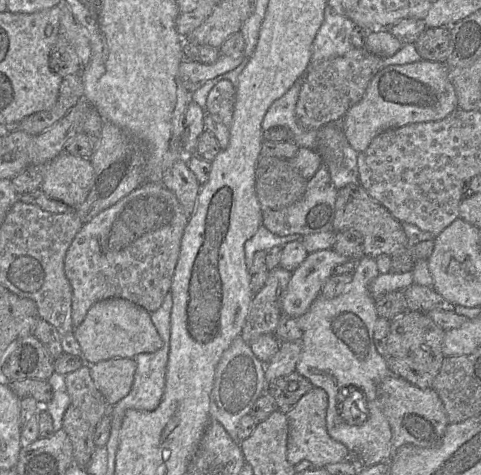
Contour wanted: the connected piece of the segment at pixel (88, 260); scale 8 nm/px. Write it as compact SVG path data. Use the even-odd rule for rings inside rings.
M145 181L141 186L101 211L83 224L69 246L64 259L64 272L72 287L72 324L79 326L88 310L97 302L122 298L149 313L160 308L170 291L180 255L181 239L189 217L176 195L163 182Z

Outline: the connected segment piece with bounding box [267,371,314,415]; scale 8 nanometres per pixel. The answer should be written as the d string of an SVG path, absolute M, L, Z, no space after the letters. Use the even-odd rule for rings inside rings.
M295 371L267 384L267 392L274 400L276 410L285 415L304 394L313 388L314 386L307 378Z

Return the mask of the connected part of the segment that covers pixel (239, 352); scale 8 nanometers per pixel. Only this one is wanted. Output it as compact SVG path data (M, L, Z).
M237 336L223 352L215 370L214 385L210 393L210 419L219 422L239 442L238 427L243 416L250 413L255 401L266 393L266 365L251 350L249 343Z

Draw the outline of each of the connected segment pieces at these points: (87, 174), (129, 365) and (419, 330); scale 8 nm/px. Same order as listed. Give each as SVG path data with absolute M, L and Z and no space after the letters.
M63 152L46 166L40 189L75 210L85 201L92 184L91 160Z
M113 358L90 365L93 382L109 406L115 405L130 392L135 371L133 358Z
M407 310L393 319L384 356L390 374L401 377L420 389L432 388L444 360L444 333L445 330L436 324L427 312Z

